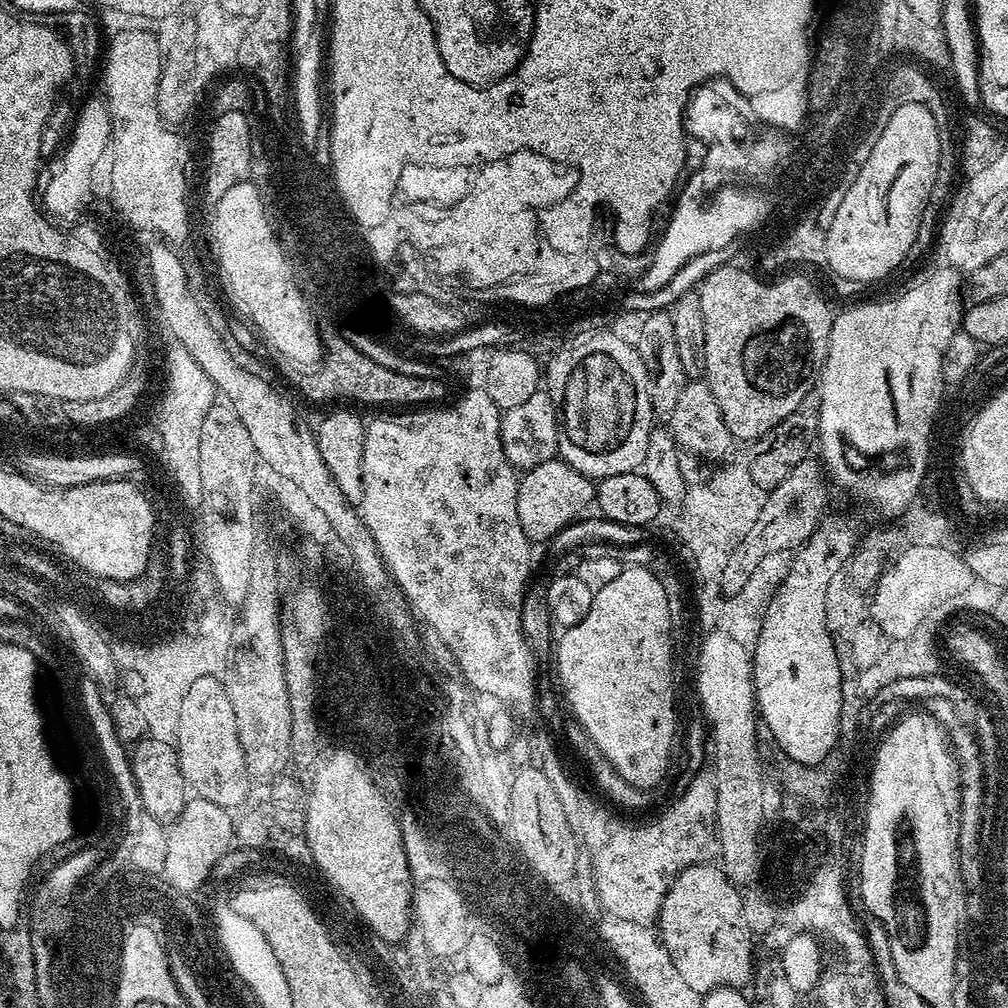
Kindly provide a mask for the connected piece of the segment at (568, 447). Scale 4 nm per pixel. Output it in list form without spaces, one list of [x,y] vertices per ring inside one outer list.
[[[624,370],[620,372],[620,380],[616,380],[616,406],[620,410],[620,420],[630,420],[630,428],[626,430],[626,434],[620,438],[620,442],[612,448],[600,448],[600,450],[588,450],[584,446],[580,446],[568,432],[568,424],[564,418],[556,418],[557,424],[560,426],[558,434],[559,459],[565,464],[569,464],[574,470],[578,470],[578,474],[588,477],[593,482],[599,482],[614,474],[626,474],[627,472],[635,472],[643,465],[646,458],[646,442],[650,438],[654,427],[654,413],[651,408],[650,397],[646,392],[646,388],[640,388],[638,384],[642,384],[642,380],[634,378],[634,374],[624,374]]]

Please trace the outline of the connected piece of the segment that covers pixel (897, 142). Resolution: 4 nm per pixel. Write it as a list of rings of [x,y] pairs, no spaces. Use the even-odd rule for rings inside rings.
[[[922,105],[898,106],[898,110],[894,110],[886,122],[885,129],[878,136],[866,162],[858,170],[853,184],[846,190],[826,232],[824,263],[831,275],[840,275],[861,286],[867,286],[871,280],[880,280],[883,276],[890,275],[904,259],[912,256],[912,248],[918,238],[918,226],[922,222],[922,214],[926,210],[938,174],[939,161],[940,139],[934,114],[930,114],[930,110]]]

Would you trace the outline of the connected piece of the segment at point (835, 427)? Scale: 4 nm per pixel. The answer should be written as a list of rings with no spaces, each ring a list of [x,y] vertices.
[[[940,266],[937,272],[932,272],[917,288],[908,288],[901,296],[896,296],[893,300],[880,300],[877,304],[860,304],[857,308],[848,308],[844,313],[837,315],[832,321],[832,333],[830,334],[830,342],[828,343],[828,353],[824,359],[824,364],[820,368],[818,377],[818,392],[820,388],[820,416],[818,412],[818,424],[820,420],[820,449],[822,456],[836,456],[836,452],[840,452],[840,440],[836,440],[836,436],[848,436],[848,440],[852,440],[852,444],[860,444],[860,448],[864,448],[864,452],[880,452],[880,448],[900,448],[900,444],[908,444],[908,440],[912,440],[912,436],[916,436],[916,432],[920,432],[920,428],[924,428],[924,424],[928,424],[928,416],[932,416],[932,408],[936,408],[936,399],[940,392],[940,344],[945,344],[948,336],[954,335],[962,324],[962,307],[960,308],[960,279],[961,273],[957,269],[947,266]]]

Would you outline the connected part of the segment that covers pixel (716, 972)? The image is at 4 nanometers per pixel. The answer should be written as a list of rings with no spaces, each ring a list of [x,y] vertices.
[[[695,864],[678,874],[658,917],[662,947],[669,951],[683,981],[701,994],[715,988],[743,989],[744,983],[754,976],[754,932],[749,917],[737,903],[736,891],[729,887],[725,869],[714,865]]]

